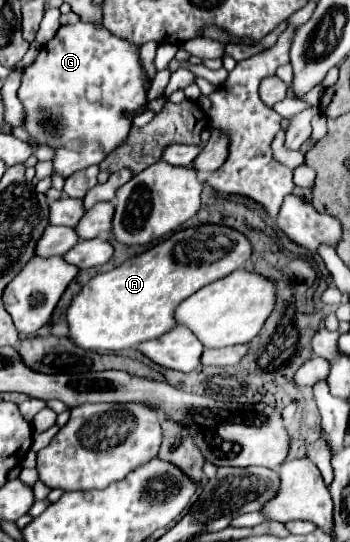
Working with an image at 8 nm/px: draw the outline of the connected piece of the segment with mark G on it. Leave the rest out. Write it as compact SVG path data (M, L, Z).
M84 21L62 25L54 39L42 45L36 61L24 69L22 85L18 89L18 99L24 107L22 127L36 145L54 149L54 173L66 179L90 165L100 165L112 149L118 149L128 139L134 117L148 103L146 83L150 83L150 77L140 61L138 45L128 45L128 41L108 33L102 25L88 25Z

